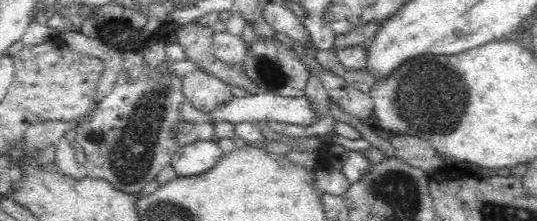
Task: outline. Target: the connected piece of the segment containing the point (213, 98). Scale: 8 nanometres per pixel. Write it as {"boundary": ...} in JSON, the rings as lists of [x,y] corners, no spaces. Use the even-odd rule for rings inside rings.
{"boundary":[[[200,69],[184,76],[181,85],[185,100],[192,107],[206,114],[233,99],[229,85]]]}

